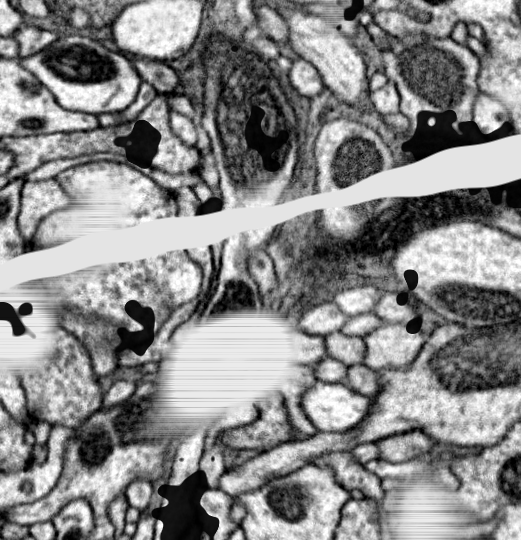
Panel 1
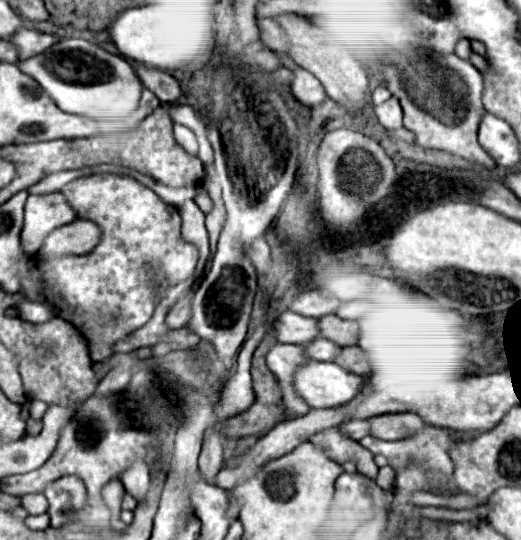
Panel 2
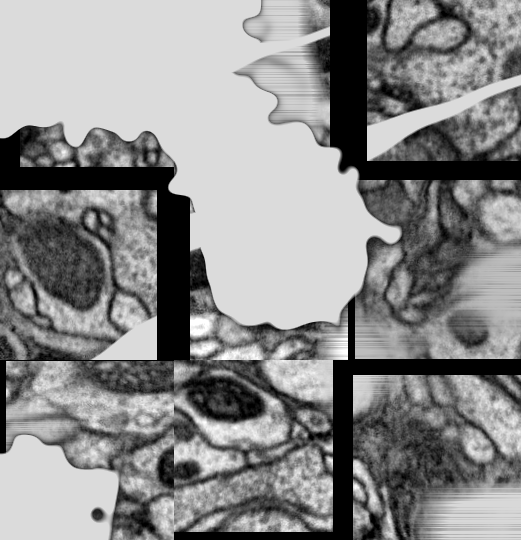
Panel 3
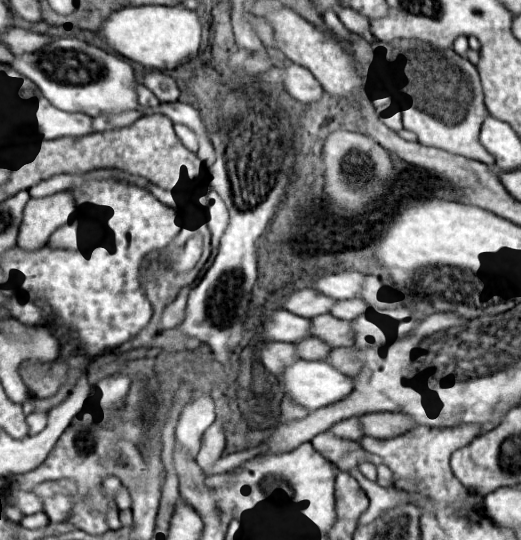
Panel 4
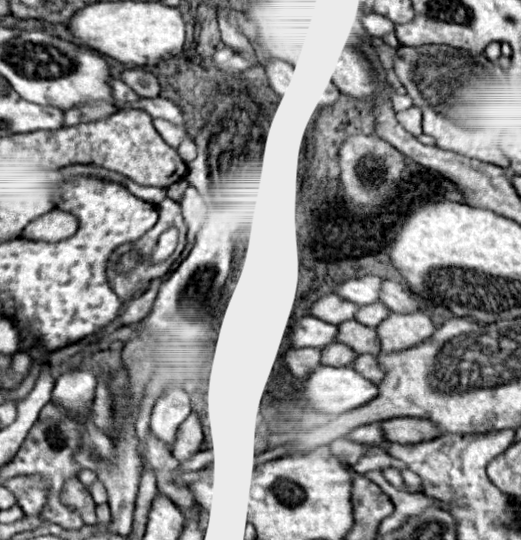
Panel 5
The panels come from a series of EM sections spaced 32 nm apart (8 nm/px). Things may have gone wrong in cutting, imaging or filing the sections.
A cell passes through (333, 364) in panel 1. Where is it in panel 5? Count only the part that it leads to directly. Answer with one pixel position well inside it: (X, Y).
(335, 355)

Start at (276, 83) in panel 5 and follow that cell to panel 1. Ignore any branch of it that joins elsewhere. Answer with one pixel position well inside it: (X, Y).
(304, 77)

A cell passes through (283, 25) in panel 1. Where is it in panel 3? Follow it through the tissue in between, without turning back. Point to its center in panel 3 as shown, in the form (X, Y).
(441, 392)

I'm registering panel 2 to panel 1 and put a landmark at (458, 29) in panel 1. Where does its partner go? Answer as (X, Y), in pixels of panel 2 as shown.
(462, 46)

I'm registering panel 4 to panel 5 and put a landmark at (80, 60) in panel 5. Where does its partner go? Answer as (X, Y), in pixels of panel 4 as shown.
(107, 66)

